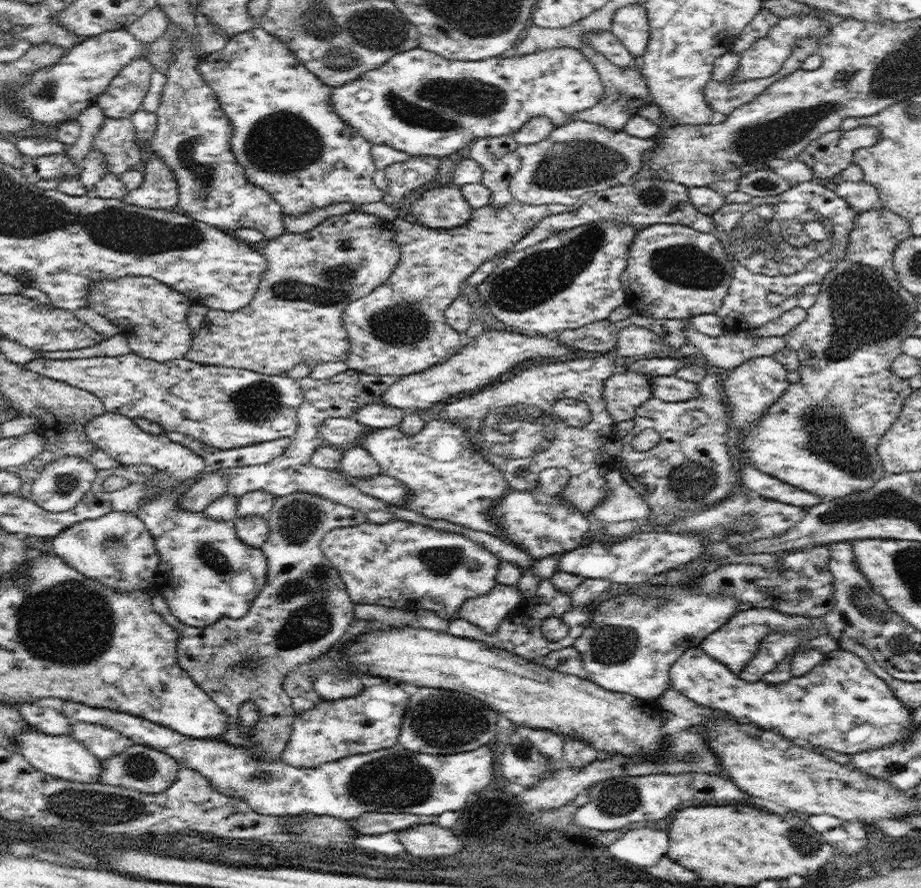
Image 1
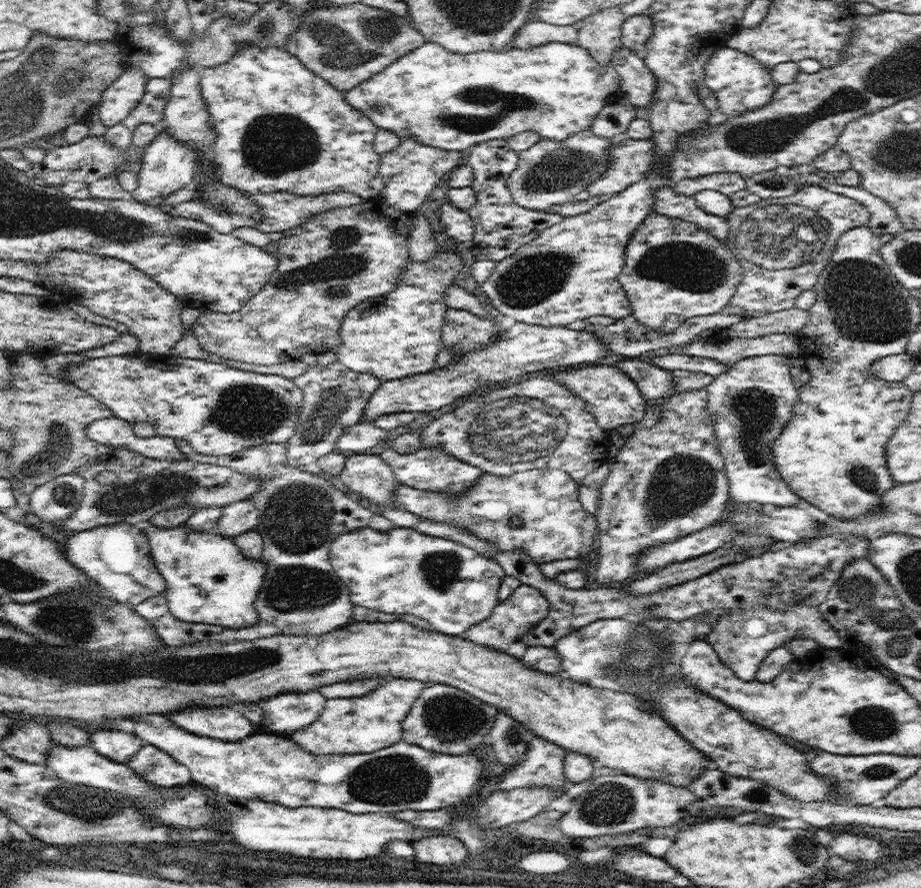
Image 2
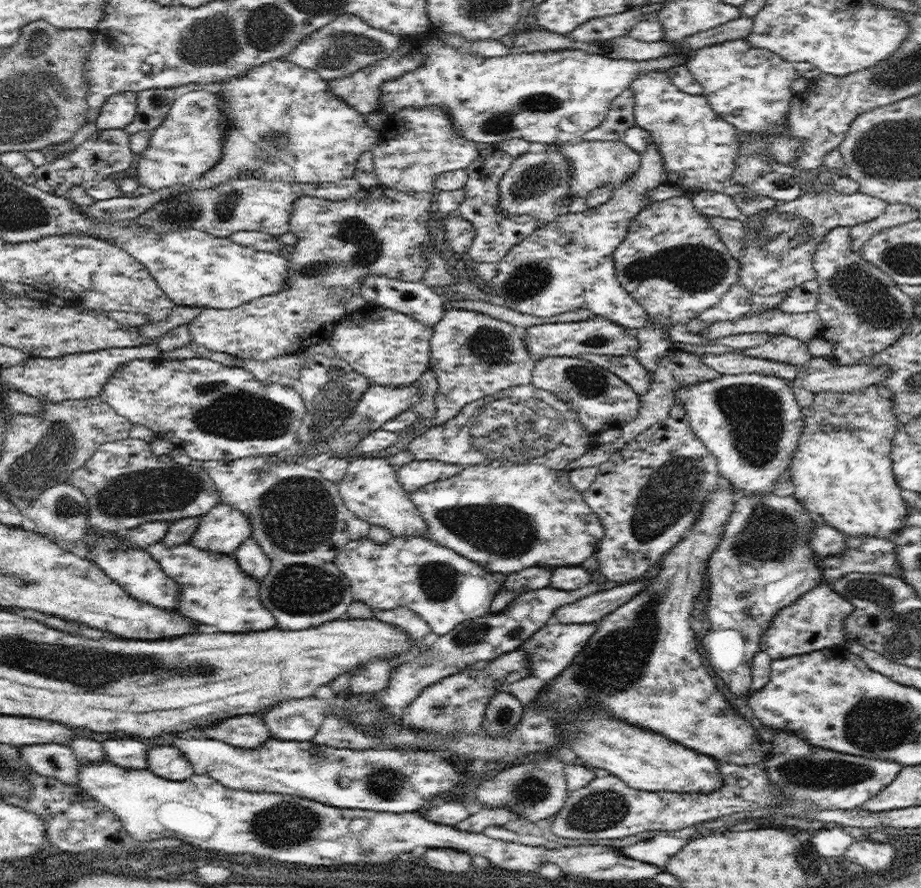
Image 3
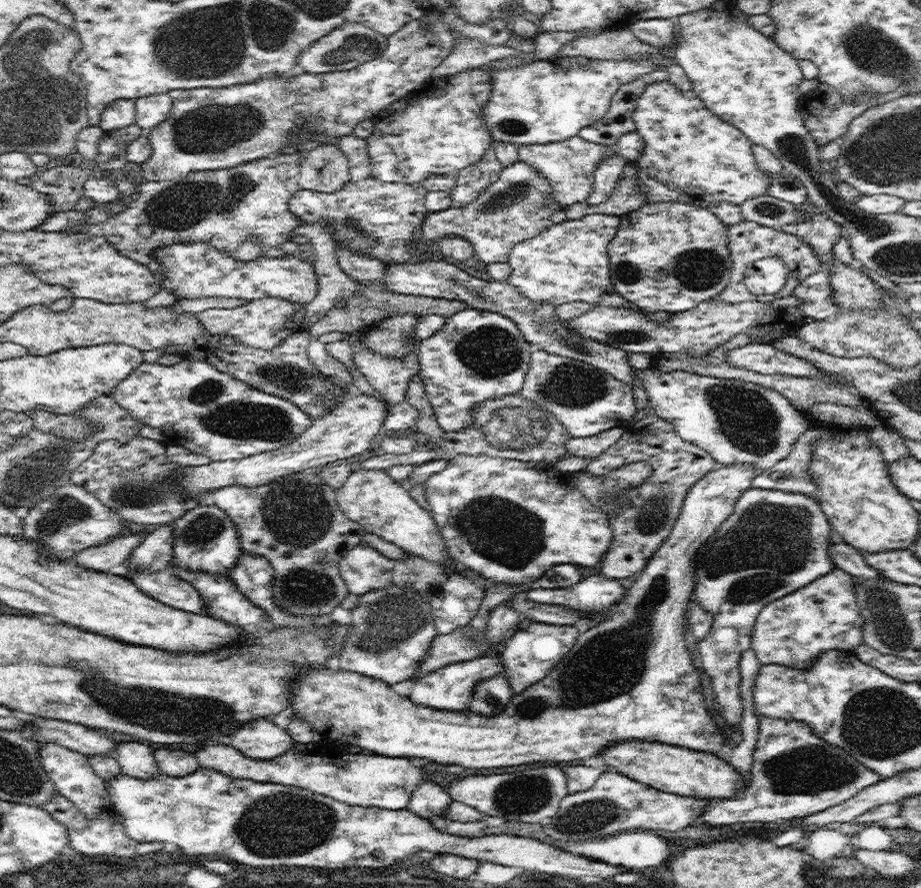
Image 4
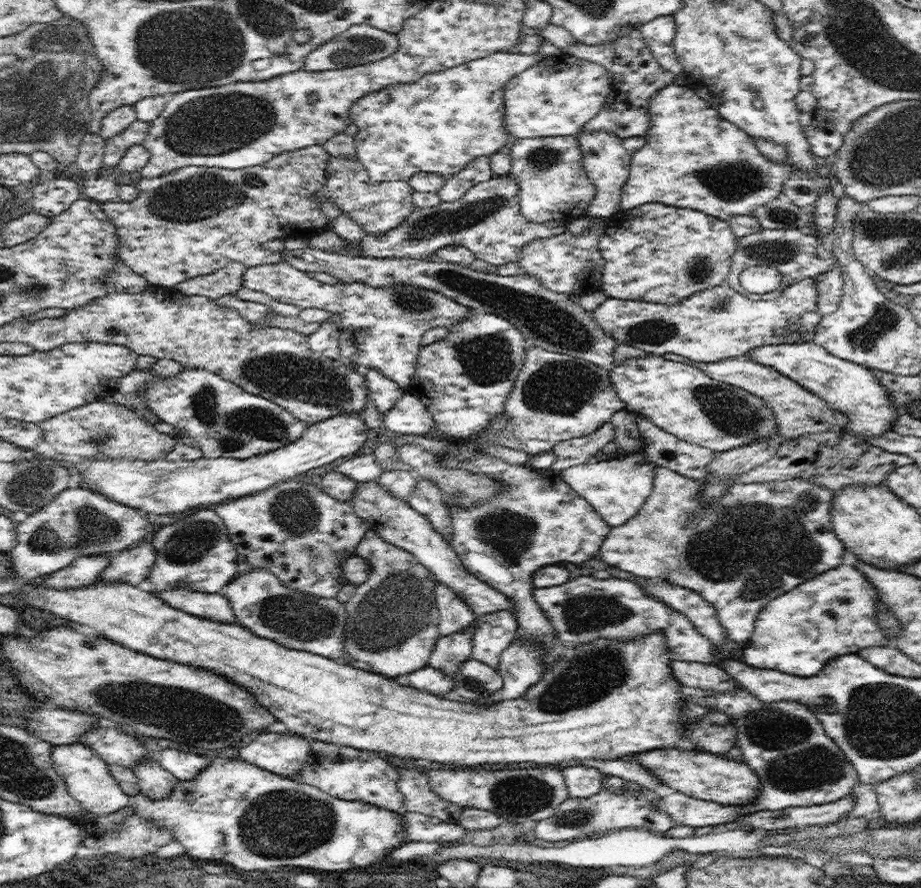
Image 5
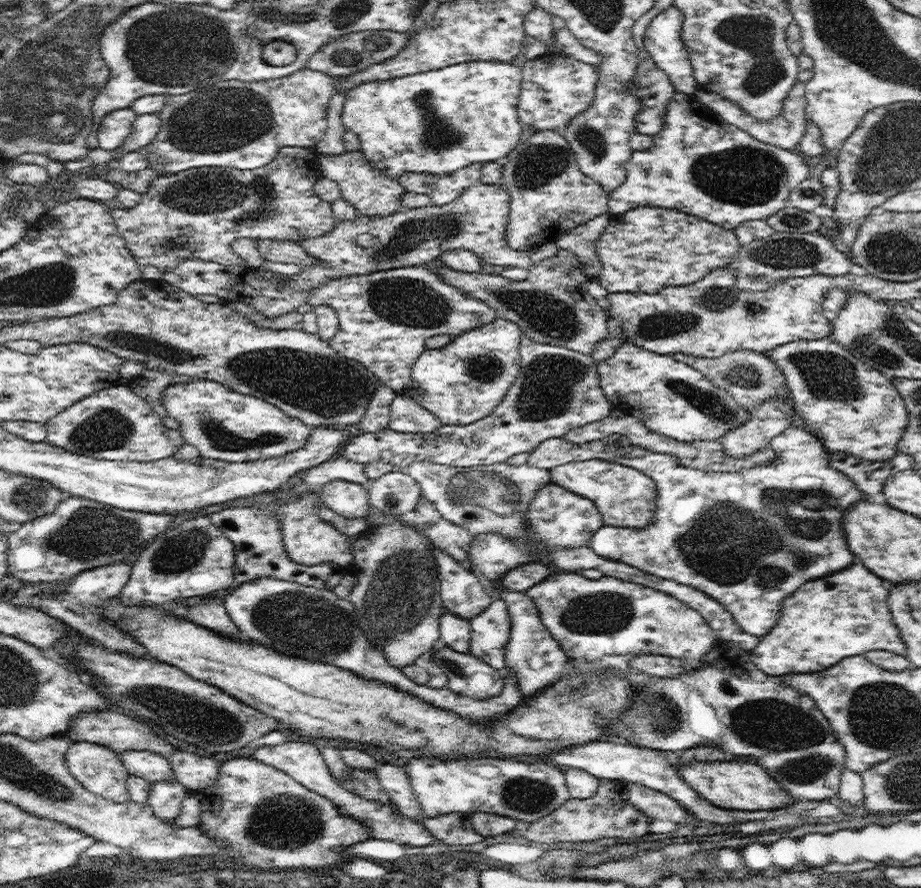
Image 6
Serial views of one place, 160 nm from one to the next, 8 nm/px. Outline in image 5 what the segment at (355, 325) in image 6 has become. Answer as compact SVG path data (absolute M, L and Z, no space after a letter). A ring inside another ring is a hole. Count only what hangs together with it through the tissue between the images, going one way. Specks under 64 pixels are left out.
M284 260L276 264L247 268L243 275L242 287L262 292L280 302L299 306L301 309L320 307L331 315L340 314L342 321L339 334L340 359L346 363L356 363L363 370L378 369L405 391L408 390L415 375L424 333L436 327L449 329L458 321L465 319L471 311L467 306L454 302L435 290L411 284L372 288L361 282L342 282L338 285L319 283L310 274L294 268Z

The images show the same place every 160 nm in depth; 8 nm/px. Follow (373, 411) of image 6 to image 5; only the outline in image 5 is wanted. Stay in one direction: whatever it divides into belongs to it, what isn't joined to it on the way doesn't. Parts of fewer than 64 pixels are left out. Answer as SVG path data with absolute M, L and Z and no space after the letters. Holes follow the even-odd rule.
M366 369L364 375L368 396L384 416L406 391L394 380L386 378L378 369Z

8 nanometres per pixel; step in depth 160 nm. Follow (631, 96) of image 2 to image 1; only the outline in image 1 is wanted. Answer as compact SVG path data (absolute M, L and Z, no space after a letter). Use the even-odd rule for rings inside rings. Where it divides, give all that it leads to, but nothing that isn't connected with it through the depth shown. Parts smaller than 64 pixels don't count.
M592 32L592 34L586 34L584 41L612 64L622 69L637 69L635 66L636 58L630 54L630 51L620 43L620 40L612 32Z

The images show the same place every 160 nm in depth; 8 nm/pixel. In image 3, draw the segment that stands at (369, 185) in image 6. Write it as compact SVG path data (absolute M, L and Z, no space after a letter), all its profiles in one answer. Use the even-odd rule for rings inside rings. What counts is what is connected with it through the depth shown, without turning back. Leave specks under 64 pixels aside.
M382 184L372 186L371 188L362 188L352 198L346 200L333 201L328 196L303 196L299 198L293 206L291 217L289 220L290 232L296 234L299 237L295 243L294 250L288 257L287 270L288 280L286 280L286 288L280 292L264 295L260 298L249 300L238 308L208 308L202 309L202 312L194 320L187 323L189 332L194 342L200 346L218 351L226 352L239 358L253 358L254 360L270 360L271 358L278 358L279 356L286 356L287 354L294 354L295 352L303 352L309 346L314 344L322 344L322 342L328 342L331 334L336 330L336 327L341 322L341 318L345 316L345 302L347 298L350 298L353 294L361 293L361 284L368 275L380 275L382 277L390 279L400 279L402 281L420 281L423 279L427 266L427 258L425 254L429 249L431 242L428 228L428 220L430 220L430 204L432 204L433 196L436 196L435 192L400 192L395 188L390 188Z

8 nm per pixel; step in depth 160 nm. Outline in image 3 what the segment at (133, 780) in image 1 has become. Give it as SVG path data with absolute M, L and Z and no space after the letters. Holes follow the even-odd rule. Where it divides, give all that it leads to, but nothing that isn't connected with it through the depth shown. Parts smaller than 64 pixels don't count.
M172 745L152 747L147 759L147 769L166 780L186 780L195 773L187 755Z

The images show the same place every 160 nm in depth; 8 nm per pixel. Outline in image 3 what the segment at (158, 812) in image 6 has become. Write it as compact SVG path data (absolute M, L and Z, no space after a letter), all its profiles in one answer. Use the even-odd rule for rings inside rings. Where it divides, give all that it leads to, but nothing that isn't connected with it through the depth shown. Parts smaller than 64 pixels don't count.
M107 739L101 742L105 758L119 767L127 769L146 769L148 747L135 739Z

